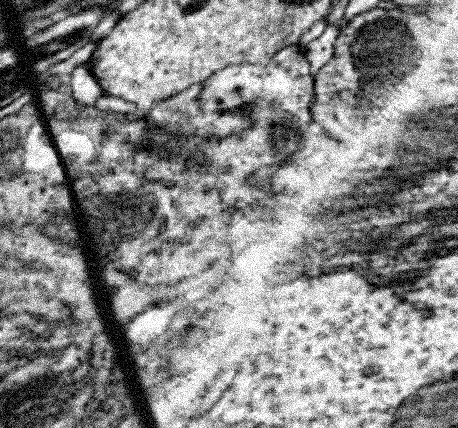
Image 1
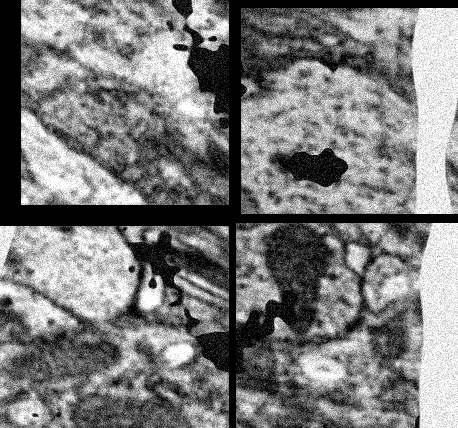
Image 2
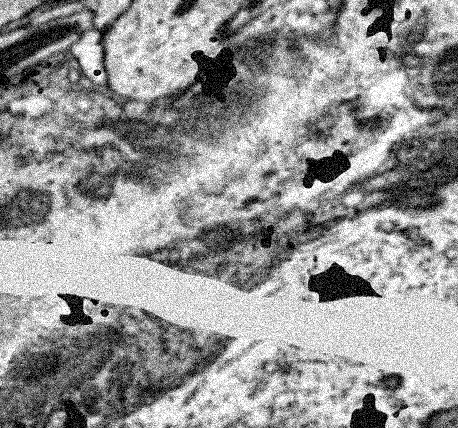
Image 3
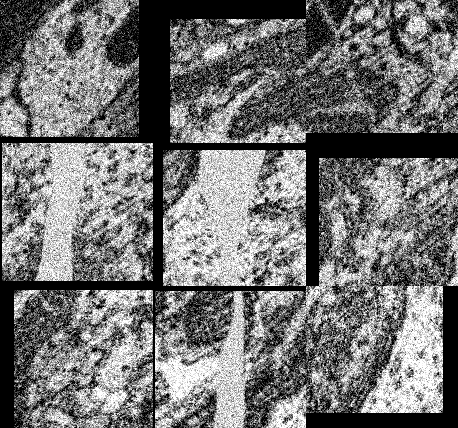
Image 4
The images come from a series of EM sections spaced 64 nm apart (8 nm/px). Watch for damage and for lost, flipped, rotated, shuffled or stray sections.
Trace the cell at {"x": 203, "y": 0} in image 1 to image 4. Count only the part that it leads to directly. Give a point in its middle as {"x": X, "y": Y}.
{"x": 77, "y": 62}

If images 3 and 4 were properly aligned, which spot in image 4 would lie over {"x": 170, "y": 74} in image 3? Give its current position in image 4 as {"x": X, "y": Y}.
{"x": 91, "y": 103}

